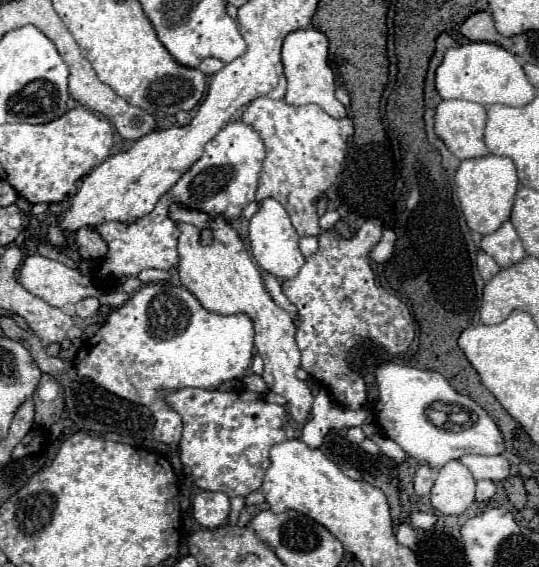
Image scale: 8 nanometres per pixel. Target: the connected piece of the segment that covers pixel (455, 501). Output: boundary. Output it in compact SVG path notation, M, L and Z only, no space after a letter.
M450 460L432 486L432 508L440 514L462 514L474 502L474 484L472 472L460 460Z

